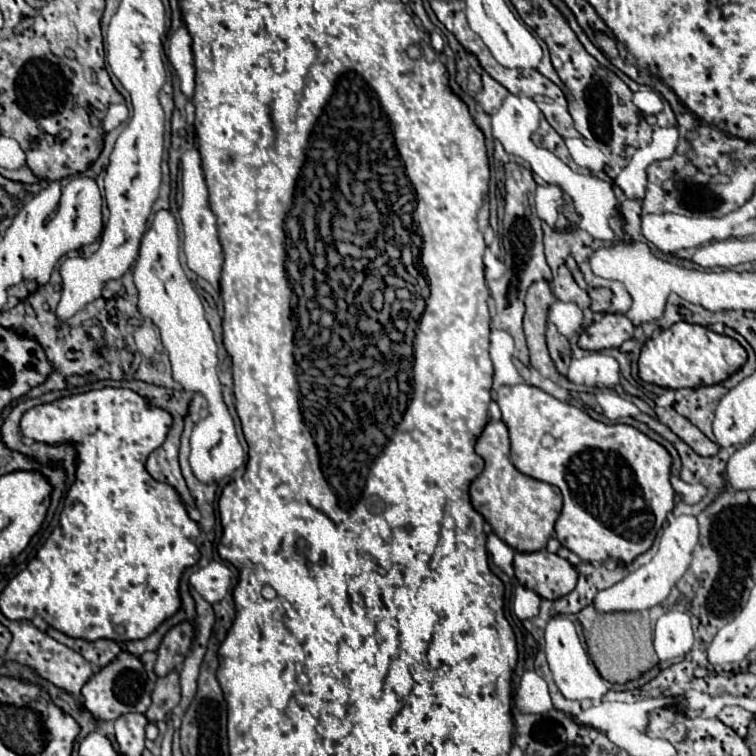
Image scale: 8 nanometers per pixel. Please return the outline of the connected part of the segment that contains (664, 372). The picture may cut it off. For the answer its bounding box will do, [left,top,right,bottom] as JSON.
[639,321,747,389]

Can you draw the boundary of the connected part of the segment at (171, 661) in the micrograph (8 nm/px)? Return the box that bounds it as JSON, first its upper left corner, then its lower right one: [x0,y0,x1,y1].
[153,621,193,677]

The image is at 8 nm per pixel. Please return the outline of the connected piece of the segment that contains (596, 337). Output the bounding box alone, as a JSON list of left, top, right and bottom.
[579,313,635,351]

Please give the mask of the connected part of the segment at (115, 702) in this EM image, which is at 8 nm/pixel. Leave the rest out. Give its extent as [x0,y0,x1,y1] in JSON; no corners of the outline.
[83,651,151,721]

